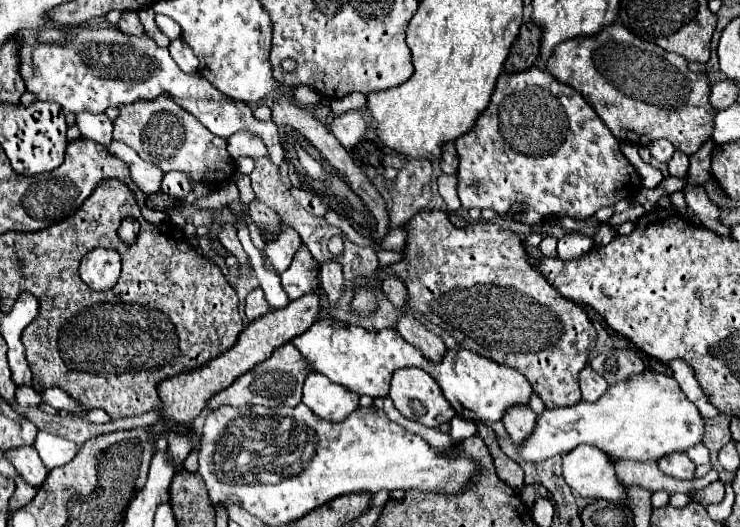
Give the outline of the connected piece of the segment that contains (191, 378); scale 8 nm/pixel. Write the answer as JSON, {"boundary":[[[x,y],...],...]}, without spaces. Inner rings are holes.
{"boundary":[[[306,293],[306,295],[290,301],[286,307],[272,309],[270,313],[266,313],[266,315],[258,317],[256,321],[248,323],[230,351],[222,353],[218,359],[212,359],[212,361],[204,363],[200,369],[182,373],[182,375],[172,377],[172,379],[164,379],[158,385],[158,397],[162,401],[160,417],[164,421],[172,421],[172,423],[180,423],[180,425],[192,423],[200,415],[200,411],[206,407],[206,403],[212,395],[226,389],[240,375],[244,375],[254,365],[268,359],[276,347],[284,345],[284,343],[292,341],[292,337],[304,333],[320,317],[320,311],[322,311],[320,295],[318,293]]]}

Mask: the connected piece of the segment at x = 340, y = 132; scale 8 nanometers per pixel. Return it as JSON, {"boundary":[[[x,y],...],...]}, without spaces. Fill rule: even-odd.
{"boundary":[[[350,111],[344,115],[336,115],[328,125],[328,129],[344,145],[344,149],[350,151],[364,139],[364,131],[368,129],[368,123],[364,121],[362,115],[358,115],[356,111]]]}

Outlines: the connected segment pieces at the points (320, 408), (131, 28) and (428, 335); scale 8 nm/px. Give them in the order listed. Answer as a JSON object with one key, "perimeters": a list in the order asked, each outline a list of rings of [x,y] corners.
{"perimeters":[[[[310,373],[304,383],[302,403],[326,421],[344,421],[356,407],[360,397],[342,385],[328,381],[322,373]]],[[[124,11],[120,21],[118,21],[118,29],[126,31],[126,33],[142,33],[144,27],[140,25],[140,17],[134,11]]],[[[402,315],[396,321],[396,329],[408,343],[418,347],[432,361],[438,361],[446,353],[446,345],[442,341],[442,337],[432,333],[426,325],[422,325],[420,321],[416,321],[410,315]]]]}

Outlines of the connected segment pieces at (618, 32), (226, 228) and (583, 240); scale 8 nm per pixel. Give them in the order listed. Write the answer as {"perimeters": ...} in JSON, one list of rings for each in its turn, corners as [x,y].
{"perimeters":[[[[620,23],[602,29],[594,37],[560,43],[544,69],[582,93],[622,143],[648,147],[656,139],[668,139],[678,151],[692,155],[712,137],[712,121],[718,111],[710,105],[708,75],[686,71],[686,59],[682,55],[638,39]]],[[[222,221],[216,233],[218,233],[220,243],[222,243],[232,255],[236,255],[238,261],[246,261],[246,259],[248,259],[246,251],[242,249],[242,245],[240,245],[240,241],[238,241],[238,237],[236,237],[236,229],[234,229],[232,223],[224,223],[224,221]]],[[[566,233],[558,239],[558,257],[564,261],[578,259],[592,249],[592,237],[584,233]]]]}

